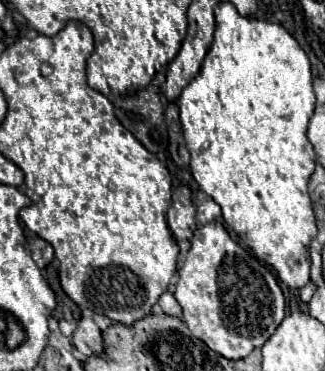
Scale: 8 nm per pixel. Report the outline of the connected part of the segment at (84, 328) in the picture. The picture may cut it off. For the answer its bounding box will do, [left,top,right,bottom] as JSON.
[73,317,103,355]

